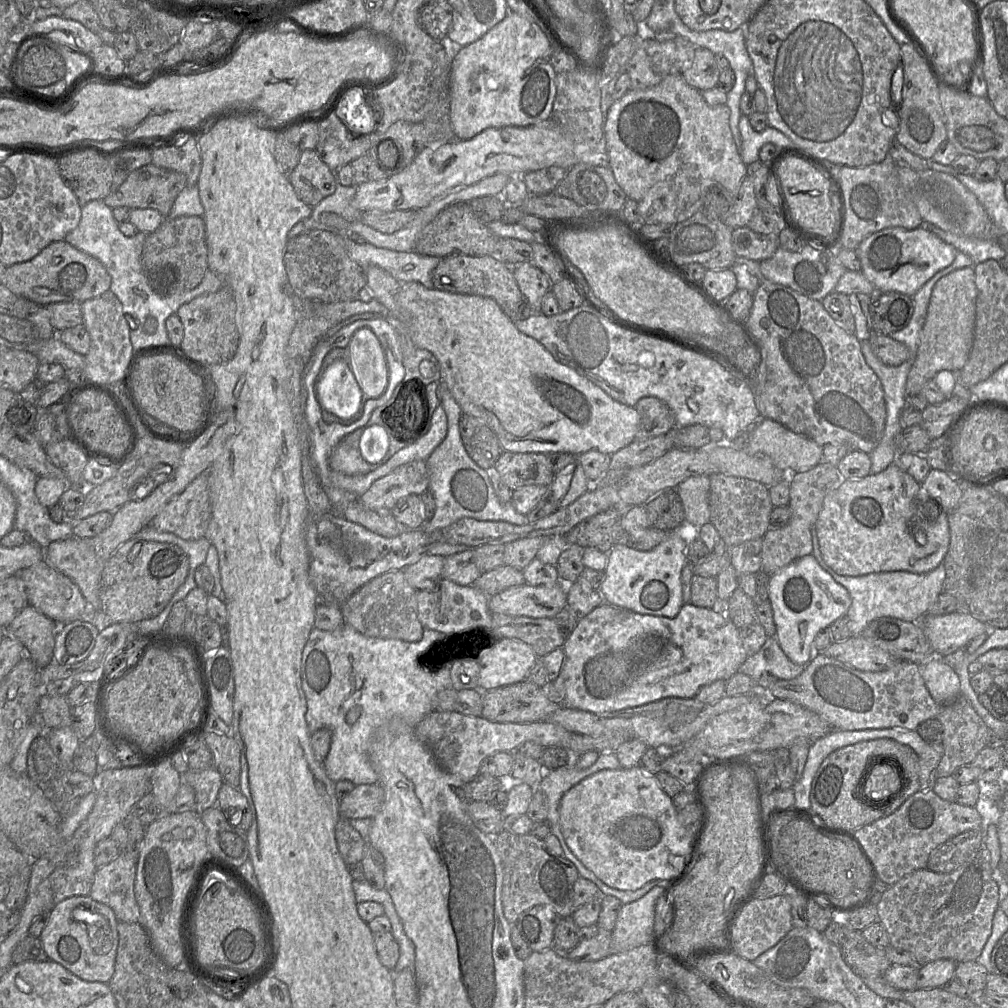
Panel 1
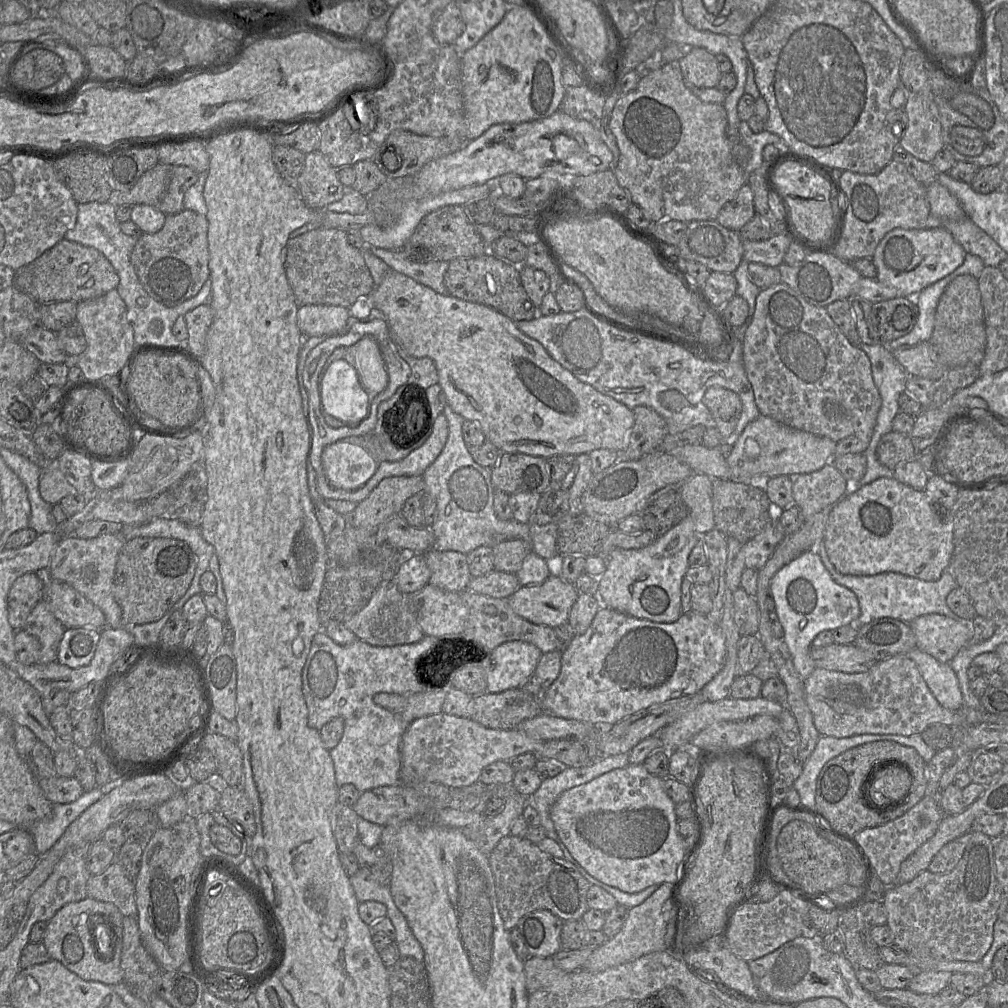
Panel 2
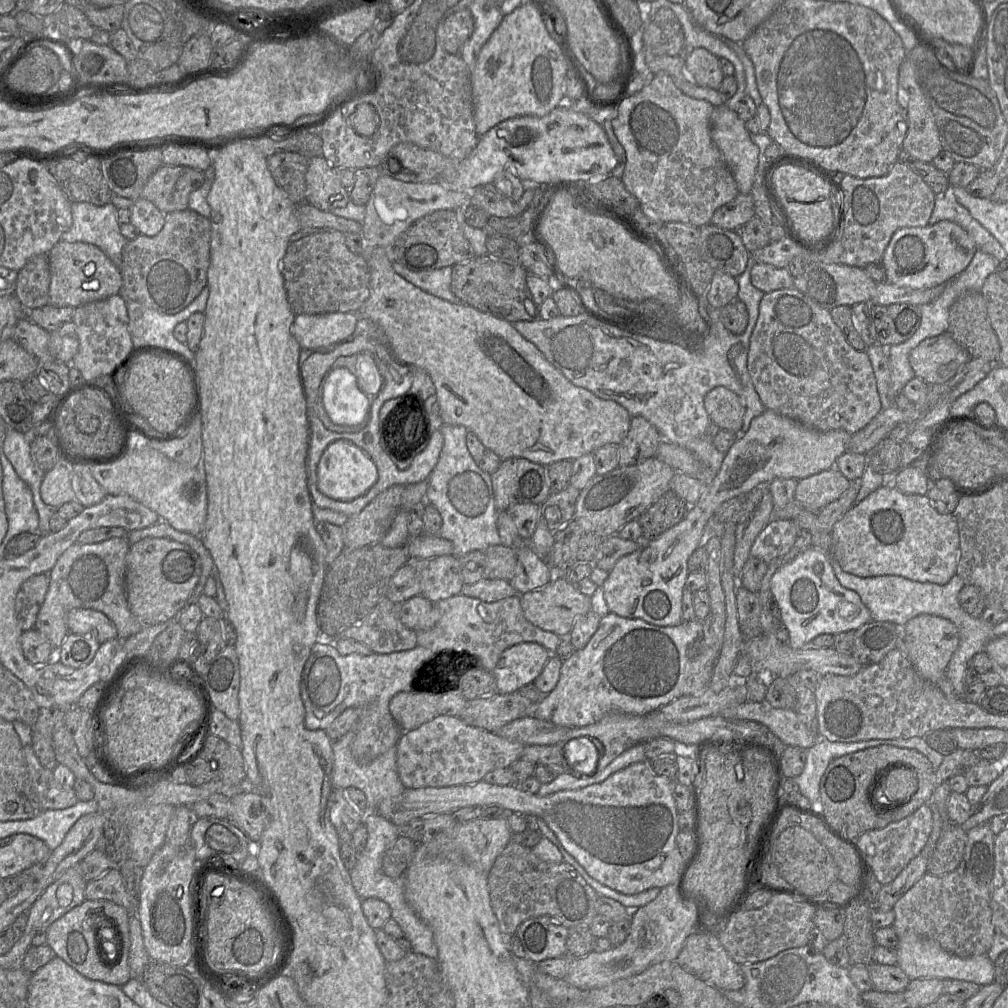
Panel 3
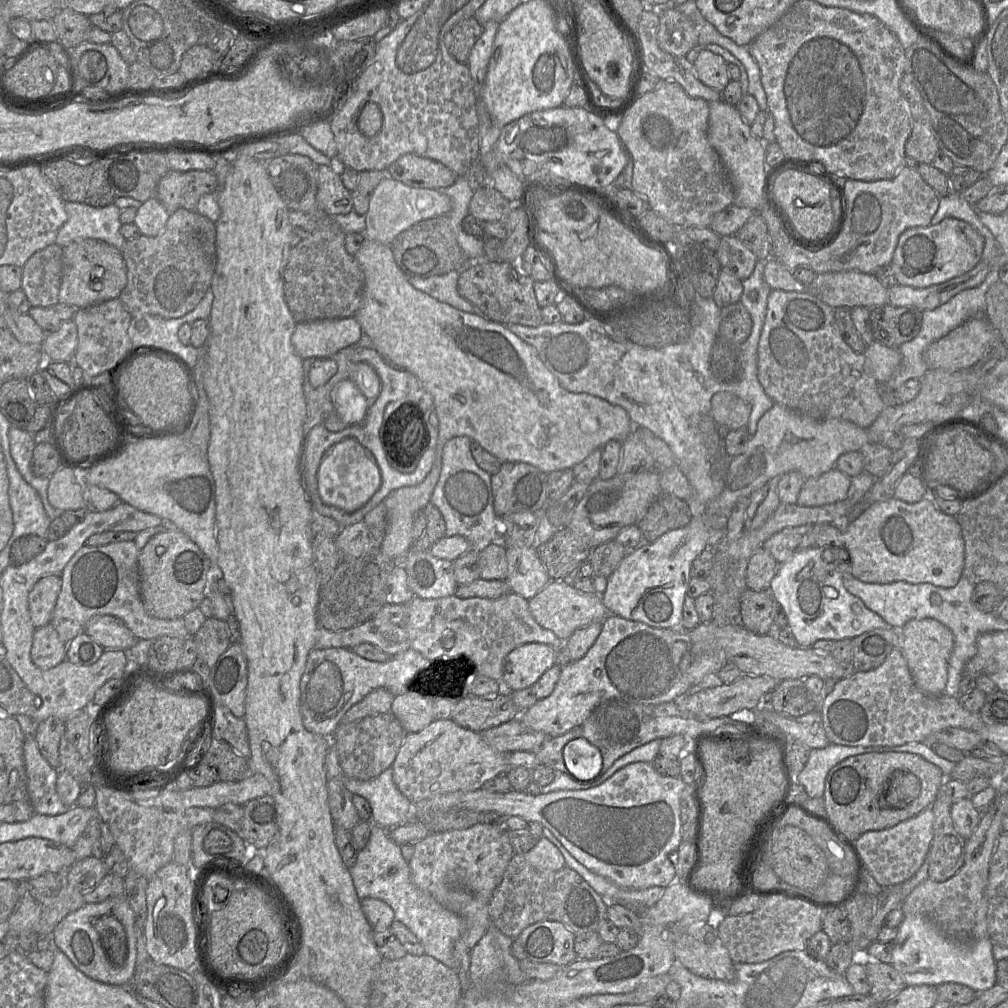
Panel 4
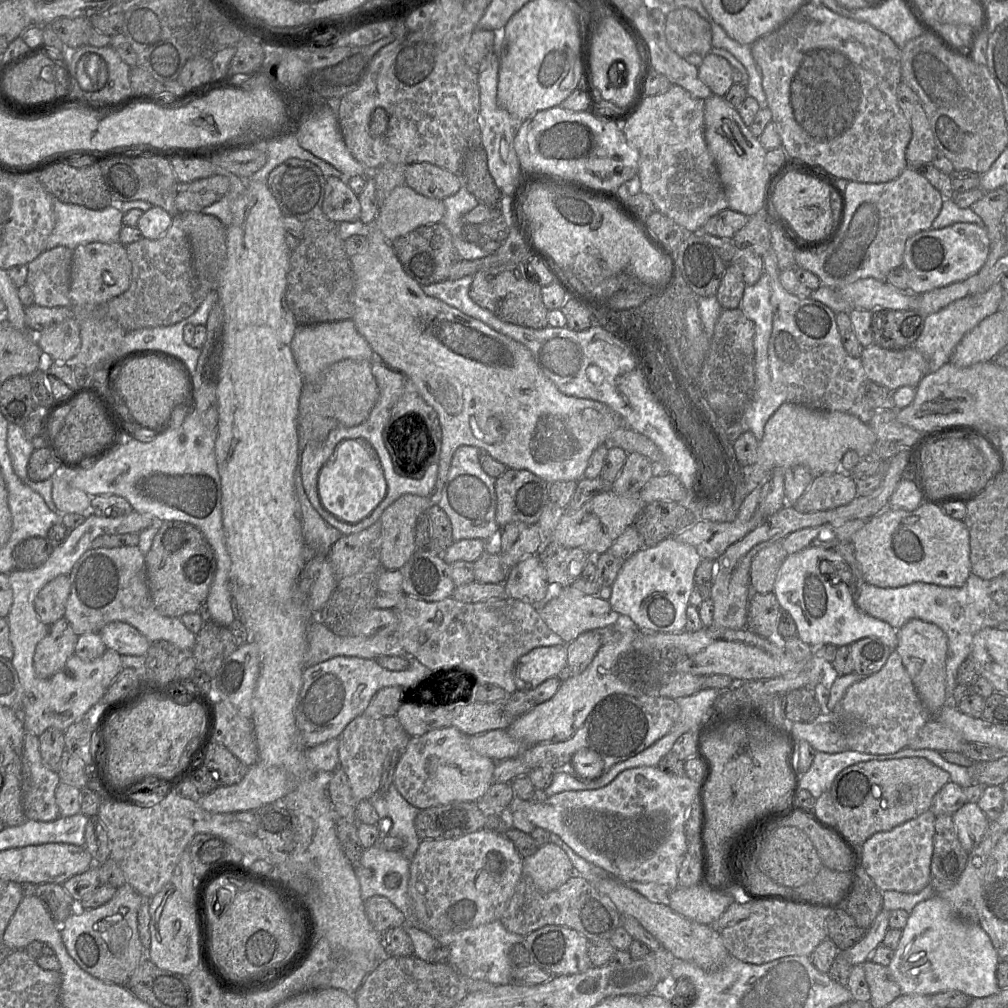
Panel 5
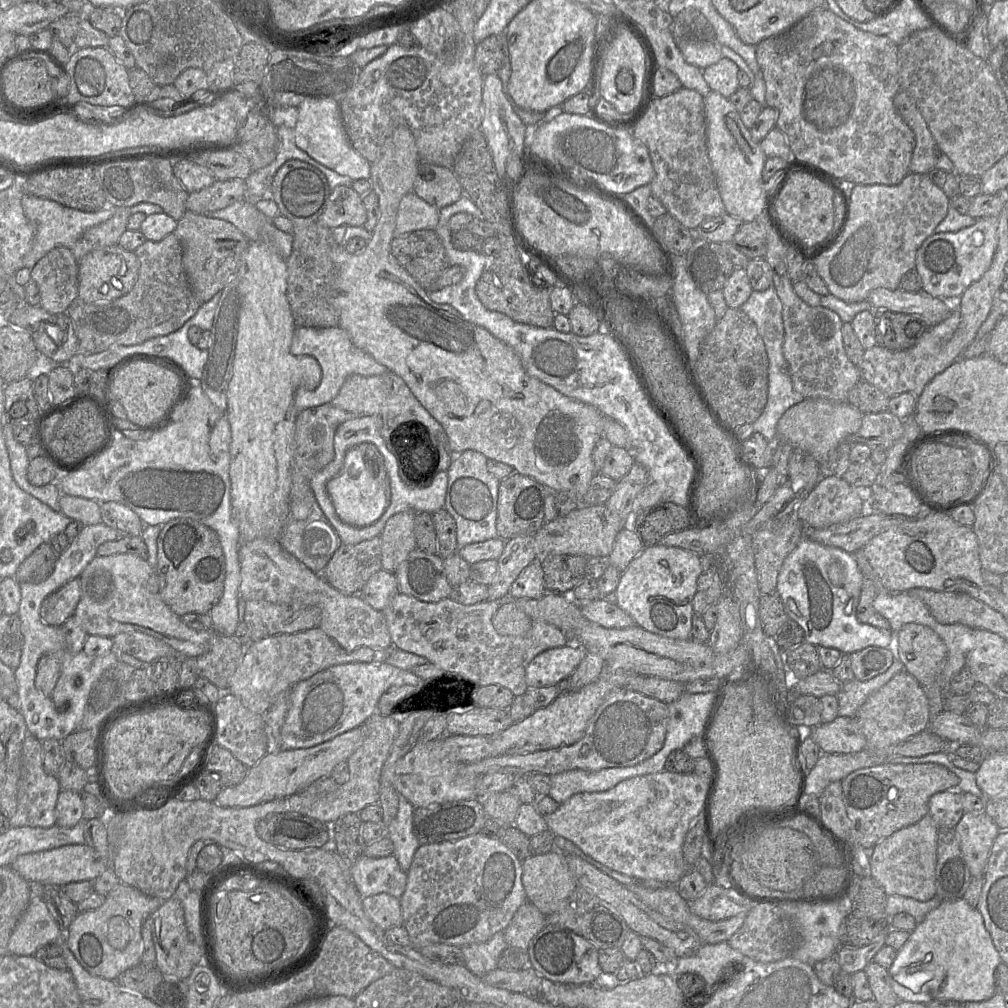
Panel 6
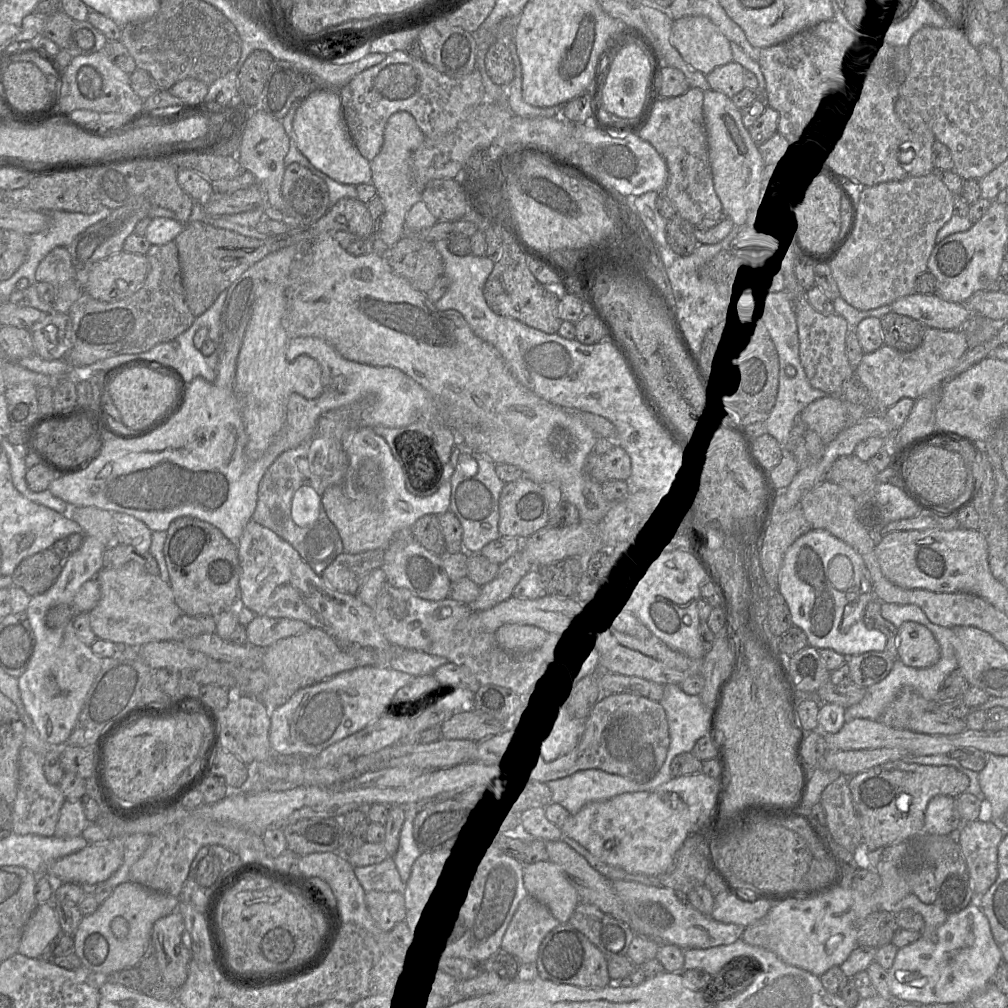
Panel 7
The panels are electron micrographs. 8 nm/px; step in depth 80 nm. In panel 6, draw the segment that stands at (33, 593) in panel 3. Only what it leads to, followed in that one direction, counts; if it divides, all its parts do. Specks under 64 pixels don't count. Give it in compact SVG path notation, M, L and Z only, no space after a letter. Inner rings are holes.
M79 579L67 582L43 600L40 607L41 619L51 626L62 626L68 618L73 616L80 596Z

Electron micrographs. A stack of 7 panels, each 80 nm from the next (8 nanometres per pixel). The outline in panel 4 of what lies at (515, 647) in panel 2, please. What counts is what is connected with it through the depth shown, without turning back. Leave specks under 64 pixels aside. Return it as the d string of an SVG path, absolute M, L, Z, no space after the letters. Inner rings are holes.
M528 643L512 650L503 662L503 691L514 692L532 687L556 664L556 648Z

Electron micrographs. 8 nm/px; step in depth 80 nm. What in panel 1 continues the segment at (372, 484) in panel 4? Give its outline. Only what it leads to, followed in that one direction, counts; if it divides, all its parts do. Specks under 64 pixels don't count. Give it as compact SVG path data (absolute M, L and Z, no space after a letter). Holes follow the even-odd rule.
M364 428L358 429L346 437L332 452L330 466L335 471L357 475L365 474L375 469L375 466L367 462L360 451L360 440Z

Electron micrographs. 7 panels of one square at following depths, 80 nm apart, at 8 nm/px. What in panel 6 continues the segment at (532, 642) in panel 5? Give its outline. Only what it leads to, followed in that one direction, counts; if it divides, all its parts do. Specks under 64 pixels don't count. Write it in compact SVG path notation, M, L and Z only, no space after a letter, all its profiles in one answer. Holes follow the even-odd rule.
M396 593L381 612L394 648L424 657L428 663L444 671L451 662L451 673L475 688L497 684L509 689L514 696L523 695L528 688L526 668L531 660L545 650L566 645L569 637L542 620L532 620L531 629L524 636L499 634L493 626L493 617L500 602L486 600L464 605L450 597L438 602L422 602Z

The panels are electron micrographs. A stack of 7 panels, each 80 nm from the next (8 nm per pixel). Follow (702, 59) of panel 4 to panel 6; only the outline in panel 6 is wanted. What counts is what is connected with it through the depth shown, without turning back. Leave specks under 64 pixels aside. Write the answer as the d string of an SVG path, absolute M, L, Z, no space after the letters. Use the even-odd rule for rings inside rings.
M723 57L717 63L706 67L703 76L712 91L729 98L740 87L738 72L740 68L731 59Z

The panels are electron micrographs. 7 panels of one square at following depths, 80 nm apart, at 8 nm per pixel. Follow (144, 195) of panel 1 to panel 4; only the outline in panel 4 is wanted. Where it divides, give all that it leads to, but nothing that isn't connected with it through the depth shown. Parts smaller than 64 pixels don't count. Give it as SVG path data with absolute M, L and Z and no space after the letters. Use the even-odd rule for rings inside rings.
M169 170L159 181L155 197L171 214L180 208L196 210L199 199L218 189L213 171Z

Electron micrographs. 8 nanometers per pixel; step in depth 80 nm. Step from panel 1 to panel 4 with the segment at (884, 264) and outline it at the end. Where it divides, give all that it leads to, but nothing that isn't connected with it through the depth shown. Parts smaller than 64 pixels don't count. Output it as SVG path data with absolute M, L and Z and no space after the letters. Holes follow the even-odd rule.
M945 218L936 225L905 230L899 237L890 265L898 284L926 288L975 268L982 260L984 247L983 236L970 224L956 218Z

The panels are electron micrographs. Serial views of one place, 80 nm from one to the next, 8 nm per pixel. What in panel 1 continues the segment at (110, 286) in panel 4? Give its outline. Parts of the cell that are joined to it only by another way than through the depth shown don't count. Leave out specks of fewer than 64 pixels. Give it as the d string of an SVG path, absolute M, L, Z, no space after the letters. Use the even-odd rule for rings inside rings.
M61 240L50 243L29 261L8 266L1 284L17 296L47 306L56 302L82 303L95 298L110 289L111 281L101 261Z

